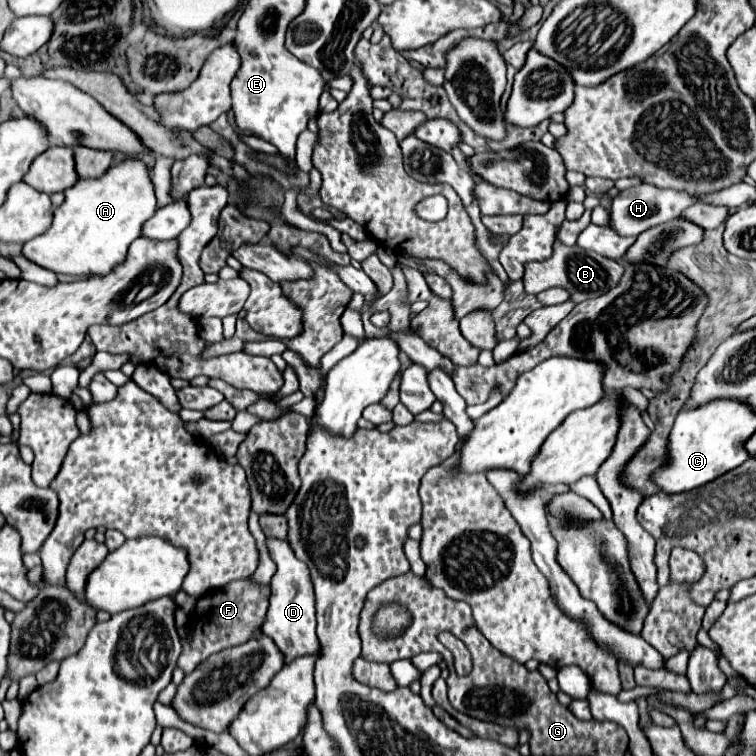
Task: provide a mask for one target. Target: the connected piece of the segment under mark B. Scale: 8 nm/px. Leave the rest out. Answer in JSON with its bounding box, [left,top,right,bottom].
[523,242,623,304]

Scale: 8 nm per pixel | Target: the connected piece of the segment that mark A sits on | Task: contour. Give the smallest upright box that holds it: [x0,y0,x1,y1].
[23,158,157,278]

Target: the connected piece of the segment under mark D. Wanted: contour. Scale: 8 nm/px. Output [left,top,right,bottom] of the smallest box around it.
[263,538,319,662]

